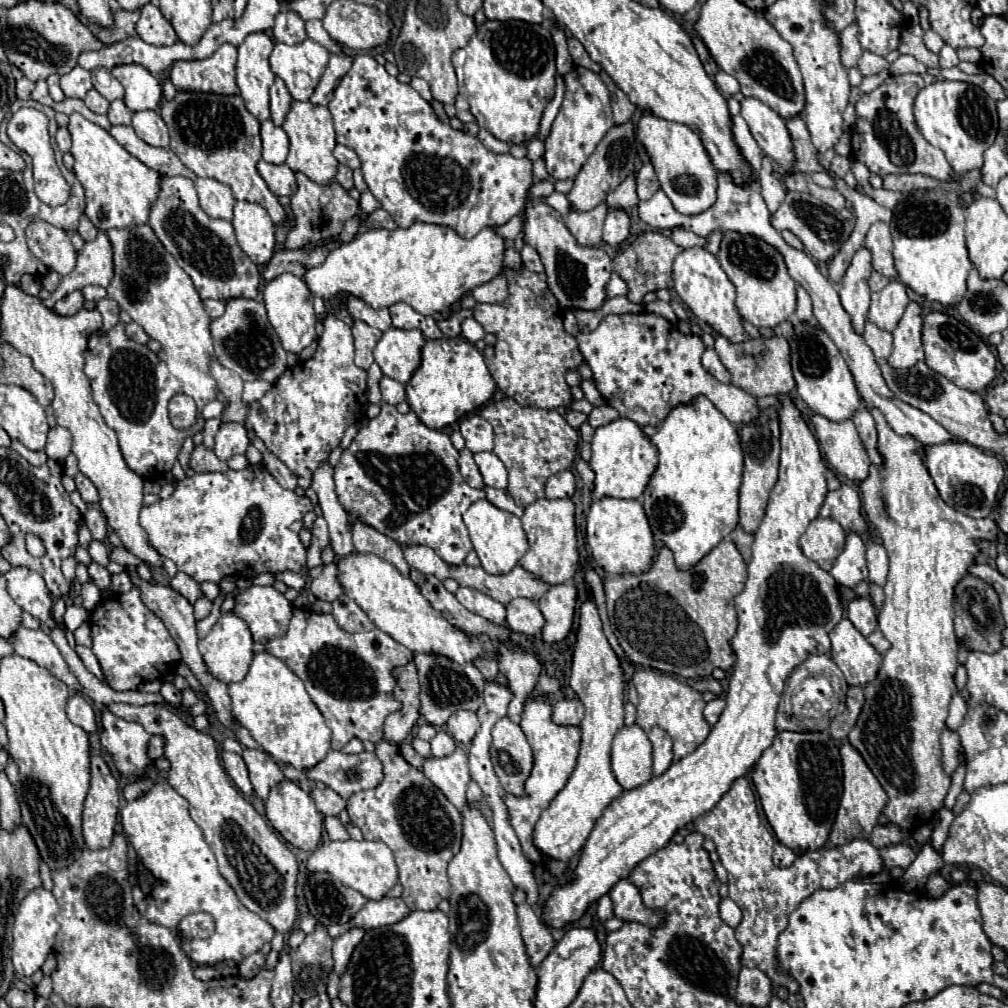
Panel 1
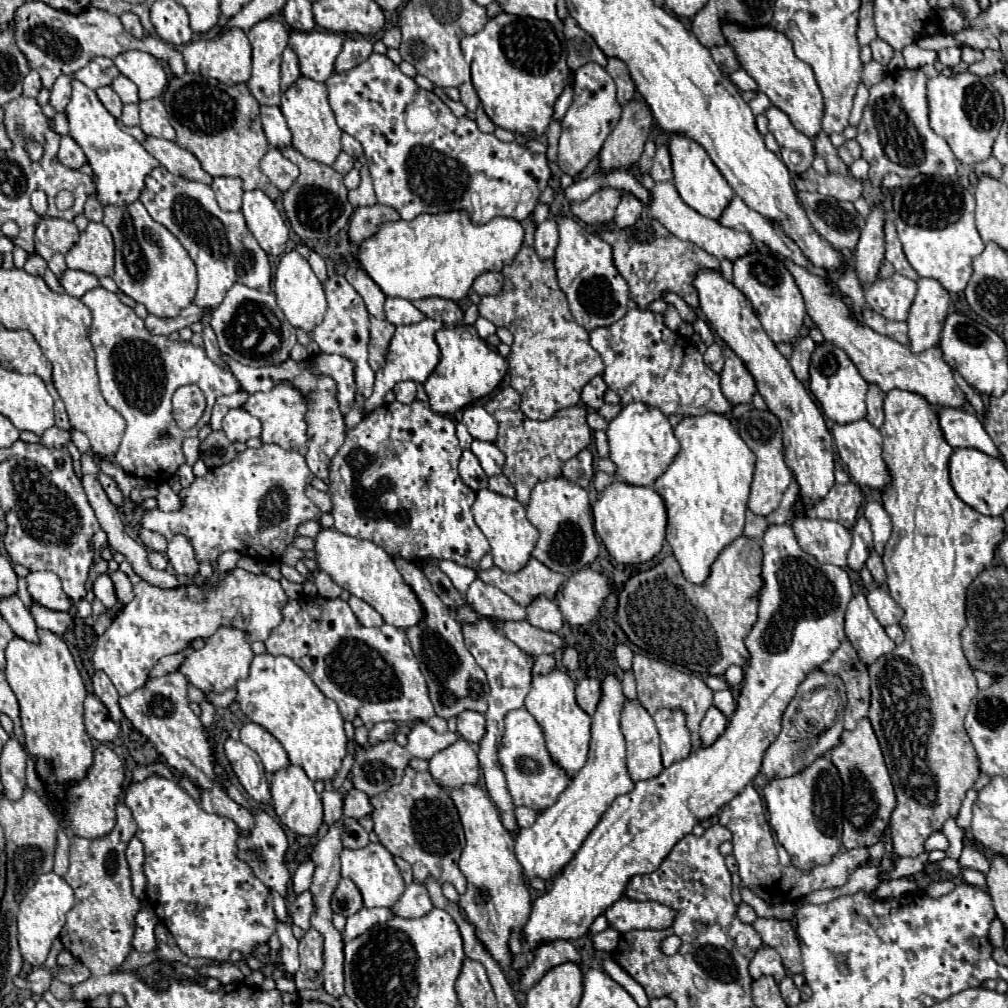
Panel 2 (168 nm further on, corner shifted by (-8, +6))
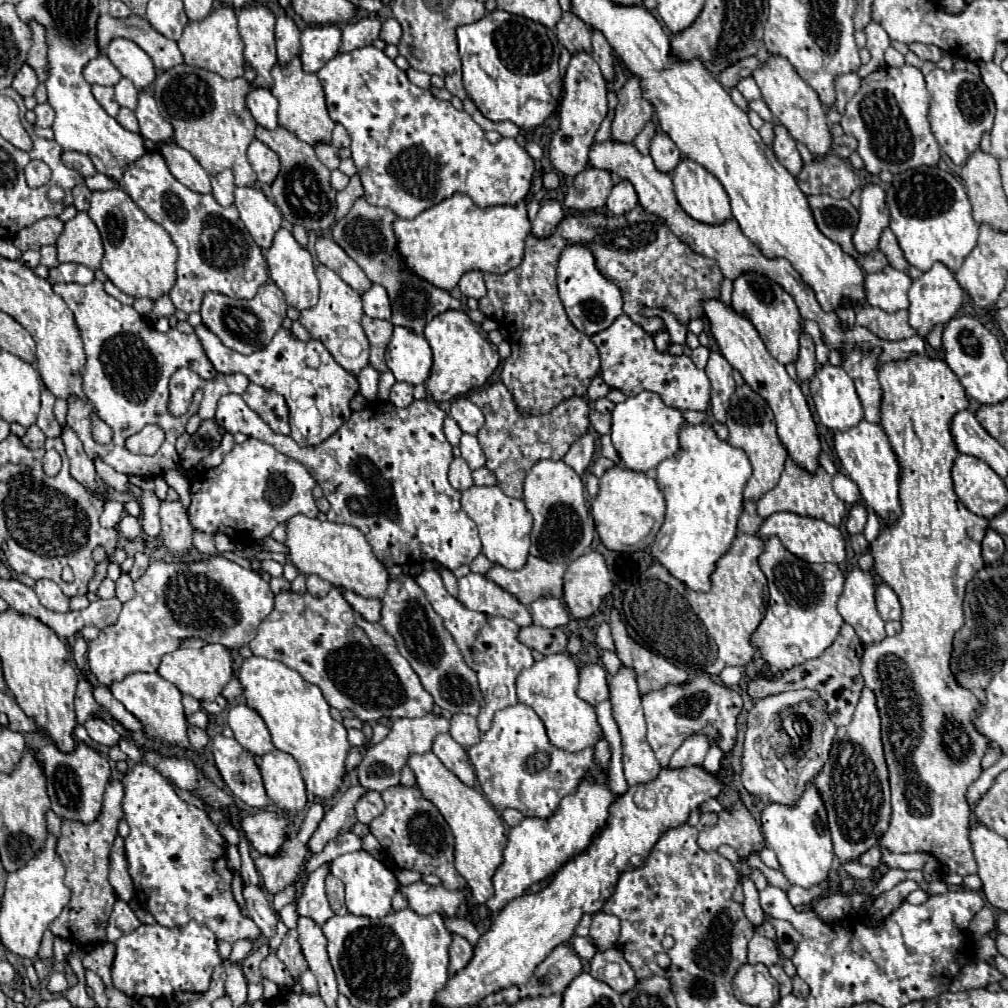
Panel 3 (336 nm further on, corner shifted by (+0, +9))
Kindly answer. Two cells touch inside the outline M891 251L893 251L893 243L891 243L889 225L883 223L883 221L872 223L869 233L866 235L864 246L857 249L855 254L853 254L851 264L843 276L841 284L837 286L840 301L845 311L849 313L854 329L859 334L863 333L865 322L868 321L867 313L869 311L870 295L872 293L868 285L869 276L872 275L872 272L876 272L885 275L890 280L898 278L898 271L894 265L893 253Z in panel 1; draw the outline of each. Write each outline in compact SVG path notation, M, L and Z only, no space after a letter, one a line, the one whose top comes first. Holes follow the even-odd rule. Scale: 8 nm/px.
M876 221L871 224L867 233L864 246L871 252L873 270L876 273L885 275L890 280L898 278L898 271L894 265L893 243L889 225L883 221Z
M865 246L857 249L851 264L847 269L841 284L837 286L840 301L849 313L851 322L857 333L864 331L867 313L870 307L870 295L872 291L869 288L869 276L872 275L873 264L871 252Z

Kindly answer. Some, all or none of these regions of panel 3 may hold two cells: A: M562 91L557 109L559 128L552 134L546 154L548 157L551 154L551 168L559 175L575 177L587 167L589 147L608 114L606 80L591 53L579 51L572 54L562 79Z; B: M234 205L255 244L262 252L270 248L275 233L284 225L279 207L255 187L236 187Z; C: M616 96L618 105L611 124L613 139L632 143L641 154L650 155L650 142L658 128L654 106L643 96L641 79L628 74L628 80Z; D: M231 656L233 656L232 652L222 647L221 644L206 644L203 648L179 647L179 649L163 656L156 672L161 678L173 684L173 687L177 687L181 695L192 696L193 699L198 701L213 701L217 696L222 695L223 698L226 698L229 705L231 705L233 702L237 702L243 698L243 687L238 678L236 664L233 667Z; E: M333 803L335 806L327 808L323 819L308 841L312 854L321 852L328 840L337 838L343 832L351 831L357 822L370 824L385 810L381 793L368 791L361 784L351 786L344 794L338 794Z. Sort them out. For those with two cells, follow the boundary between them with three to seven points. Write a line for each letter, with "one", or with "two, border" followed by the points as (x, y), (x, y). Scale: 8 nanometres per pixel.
A: one
B: one
C: two, border (653, 120), (649, 120), (642, 127), (632, 139), (632, 142)
D: two, border (235, 668), (229, 681), (220, 691), (221, 694)
E: two, border (367, 790), (353, 808), (358, 821)

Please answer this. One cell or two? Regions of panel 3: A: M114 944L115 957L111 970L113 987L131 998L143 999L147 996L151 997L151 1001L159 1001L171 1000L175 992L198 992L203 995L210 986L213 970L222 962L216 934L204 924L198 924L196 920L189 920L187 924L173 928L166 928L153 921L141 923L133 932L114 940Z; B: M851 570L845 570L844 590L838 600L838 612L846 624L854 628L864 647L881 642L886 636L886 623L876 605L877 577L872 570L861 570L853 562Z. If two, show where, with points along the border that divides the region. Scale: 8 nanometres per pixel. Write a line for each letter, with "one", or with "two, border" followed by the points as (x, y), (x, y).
A: one
B: one

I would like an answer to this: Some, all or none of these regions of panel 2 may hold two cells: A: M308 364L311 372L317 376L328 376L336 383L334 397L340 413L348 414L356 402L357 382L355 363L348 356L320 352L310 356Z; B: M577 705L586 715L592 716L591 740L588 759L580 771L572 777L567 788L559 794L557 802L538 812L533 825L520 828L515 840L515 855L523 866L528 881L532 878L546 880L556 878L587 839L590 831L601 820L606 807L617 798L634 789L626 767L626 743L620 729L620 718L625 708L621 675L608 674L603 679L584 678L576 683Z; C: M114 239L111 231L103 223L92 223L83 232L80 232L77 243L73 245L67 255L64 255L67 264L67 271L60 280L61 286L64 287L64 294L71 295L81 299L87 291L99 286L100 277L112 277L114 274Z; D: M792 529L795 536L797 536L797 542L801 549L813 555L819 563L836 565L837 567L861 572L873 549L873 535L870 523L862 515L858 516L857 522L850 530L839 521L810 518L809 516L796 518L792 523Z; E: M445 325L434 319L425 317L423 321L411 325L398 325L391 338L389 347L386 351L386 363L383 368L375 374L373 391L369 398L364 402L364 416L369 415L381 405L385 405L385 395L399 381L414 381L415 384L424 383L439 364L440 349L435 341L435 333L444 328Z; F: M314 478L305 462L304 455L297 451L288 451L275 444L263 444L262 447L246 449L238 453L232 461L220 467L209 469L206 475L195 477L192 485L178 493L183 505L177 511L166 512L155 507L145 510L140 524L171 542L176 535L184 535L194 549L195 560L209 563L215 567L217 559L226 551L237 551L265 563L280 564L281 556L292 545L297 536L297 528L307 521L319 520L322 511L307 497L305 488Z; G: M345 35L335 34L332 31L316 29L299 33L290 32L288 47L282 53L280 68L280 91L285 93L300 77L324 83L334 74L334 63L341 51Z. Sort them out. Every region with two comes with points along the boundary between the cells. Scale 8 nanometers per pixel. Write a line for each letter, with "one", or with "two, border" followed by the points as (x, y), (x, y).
A: one
B: two, border (600, 680), (600, 698), (592, 715)
C: two, border (68, 268), (90, 272), (97, 278)
D: two, border (850, 529), (851, 543), (846, 556), (846, 567)
E: one
F: one
G: two, border (288, 47), (296, 57), (301, 76)

